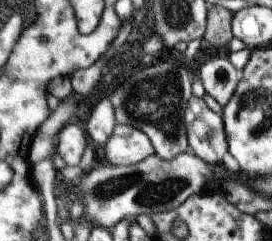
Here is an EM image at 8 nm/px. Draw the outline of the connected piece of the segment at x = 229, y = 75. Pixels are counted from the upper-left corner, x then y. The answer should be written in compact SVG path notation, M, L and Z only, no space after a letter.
M226 53L212 57L197 70L205 94L223 107L234 92L240 73L230 64Z

